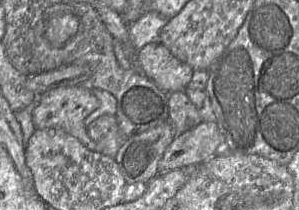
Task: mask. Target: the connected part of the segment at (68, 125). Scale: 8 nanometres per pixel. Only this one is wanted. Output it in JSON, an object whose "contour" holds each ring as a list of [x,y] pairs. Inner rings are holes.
{"contour":[[[88,85],[60,86],[50,89],[38,97],[38,104],[32,113],[32,122],[36,129],[61,128],[77,138],[88,149],[97,152],[97,144],[87,134],[85,119],[99,107],[100,102]]]}

